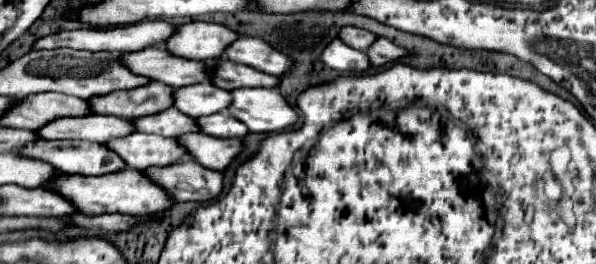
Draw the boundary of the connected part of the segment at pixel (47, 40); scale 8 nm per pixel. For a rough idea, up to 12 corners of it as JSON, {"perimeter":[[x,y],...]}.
{"perimeter":[[167,21],[83,27],[41,37],[33,49],[127,53],[161,45]]}

